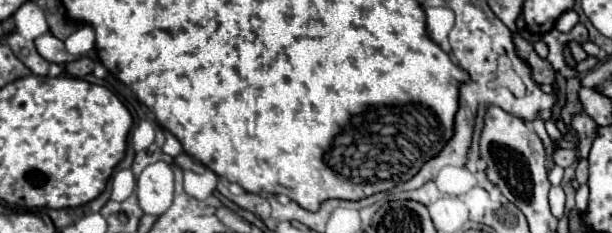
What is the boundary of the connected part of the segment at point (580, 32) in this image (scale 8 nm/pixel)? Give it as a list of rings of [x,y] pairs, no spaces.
[[[577,23],[577,25],[567,33],[567,37],[569,37],[569,41],[577,41],[579,45],[583,45],[585,41],[589,41],[589,33],[587,33],[587,29],[585,29],[583,23]]]

